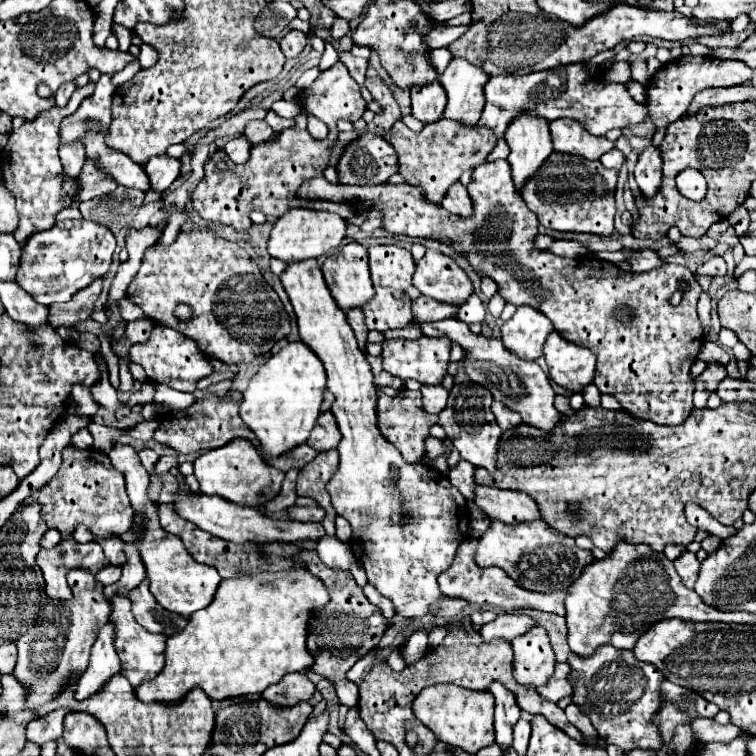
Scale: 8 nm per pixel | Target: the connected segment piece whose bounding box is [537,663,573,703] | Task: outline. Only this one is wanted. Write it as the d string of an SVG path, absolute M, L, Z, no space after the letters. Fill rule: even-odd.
M557 663L555 665L555 673L551 675L549 683L545 687L539 687L539 695L557 703L561 697L567 697L571 695L571 681L569 681L569 675L571 675L571 667L567 663Z

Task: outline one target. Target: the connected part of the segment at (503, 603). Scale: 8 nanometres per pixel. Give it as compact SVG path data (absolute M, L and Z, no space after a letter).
M475 537L463 541L463 545L459 545L459 551L457 551L455 561L451 563L451 567L439 575L439 589L441 589L441 593L445 597L457 597L457 599L463 599L467 603L497 607L497 609L503 609L503 611L539 609L539 611L549 611L549 613L565 615L563 599L565 599L567 591L535 593L535 591L521 589L519 585L515 585L515 581L511 581L511 577L507 577L507 573L503 573L503 569L475 565L475 543L479 543Z

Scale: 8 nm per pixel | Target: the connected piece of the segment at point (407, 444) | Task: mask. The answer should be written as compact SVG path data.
M401 389L393 397L389 397L385 393L379 393L377 417L379 417L379 429L381 429L383 437L399 449L403 459L409 461L409 463L419 463L425 455L423 439L429 435L431 425L437 423L435 415L429 415L421 409L421 393L419 391L409 391L409 389Z

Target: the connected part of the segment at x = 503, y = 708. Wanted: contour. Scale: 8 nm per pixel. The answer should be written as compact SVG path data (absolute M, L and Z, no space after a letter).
M499 683L489 685L491 695L495 697L495 743L505 751L511 745L513 739L513 725L519 719L519 705L515 701L515 695Z

